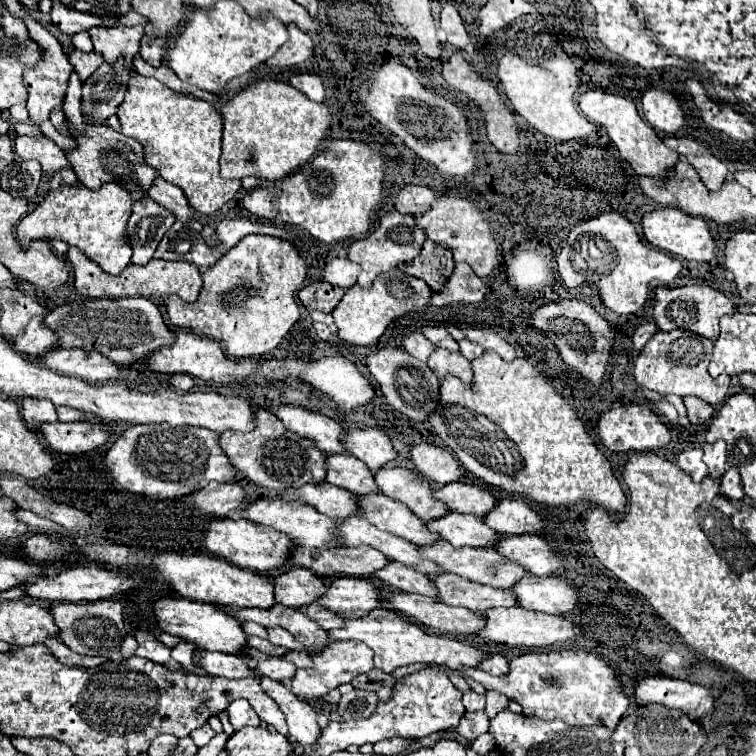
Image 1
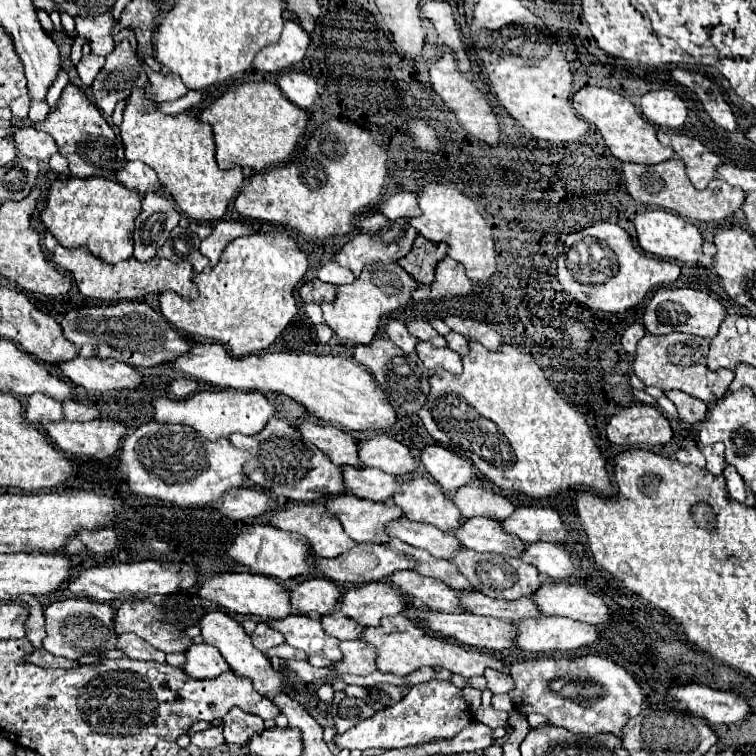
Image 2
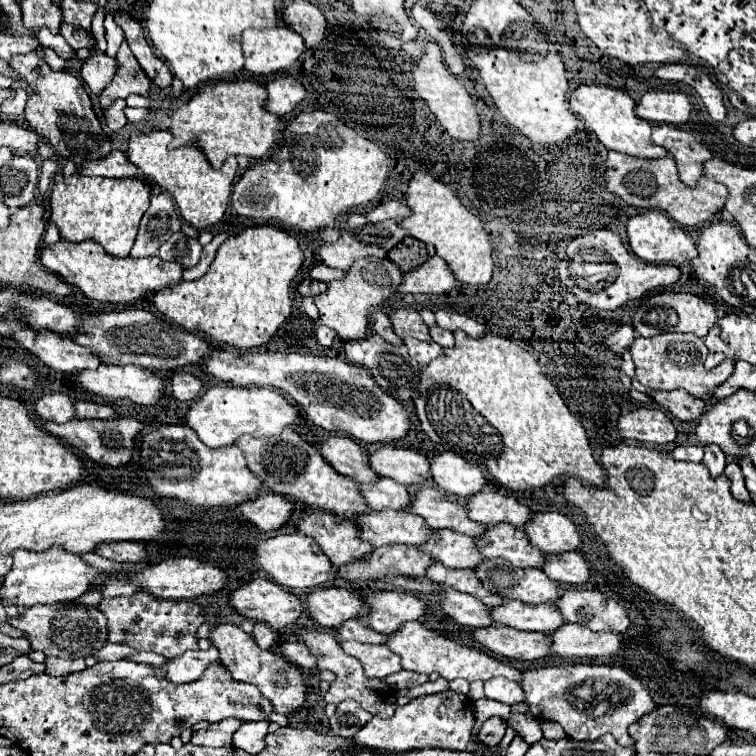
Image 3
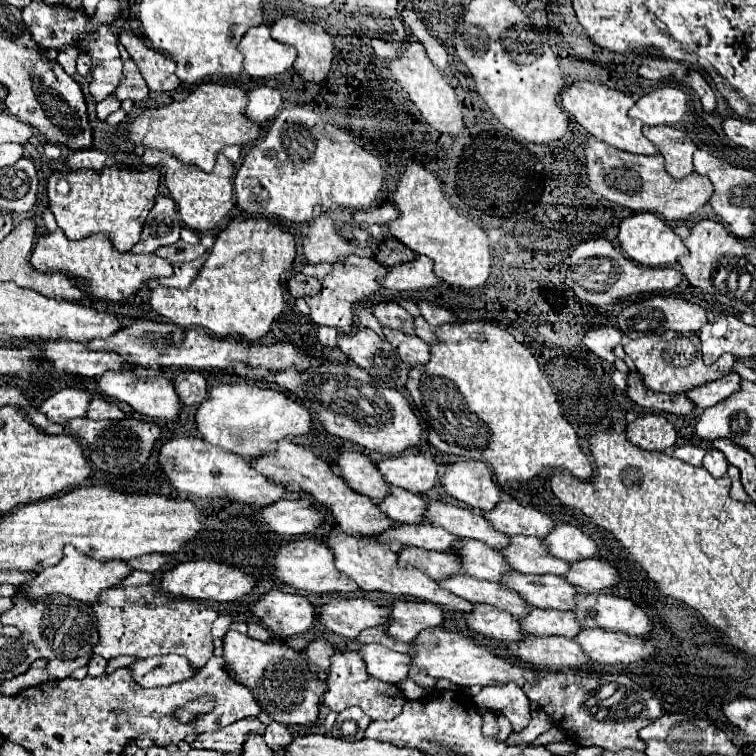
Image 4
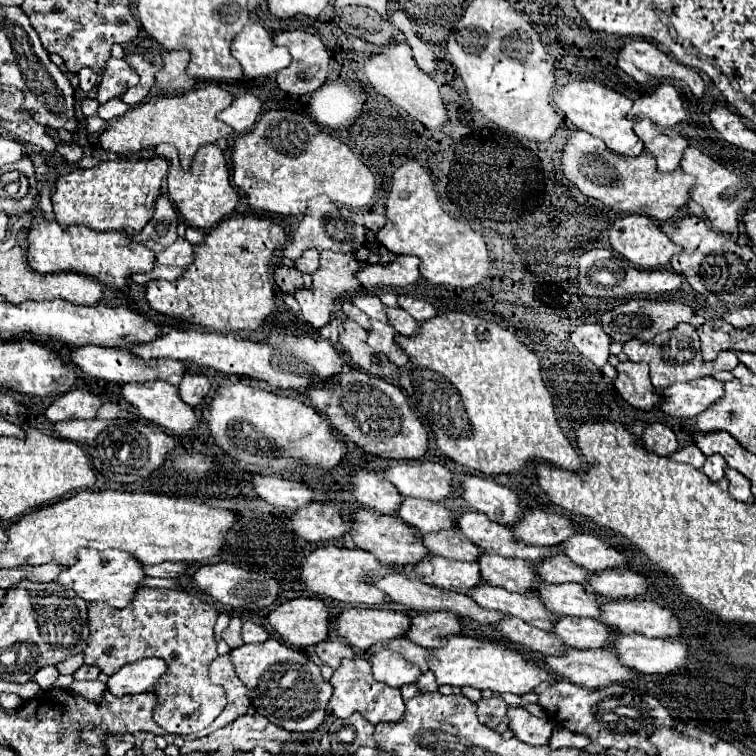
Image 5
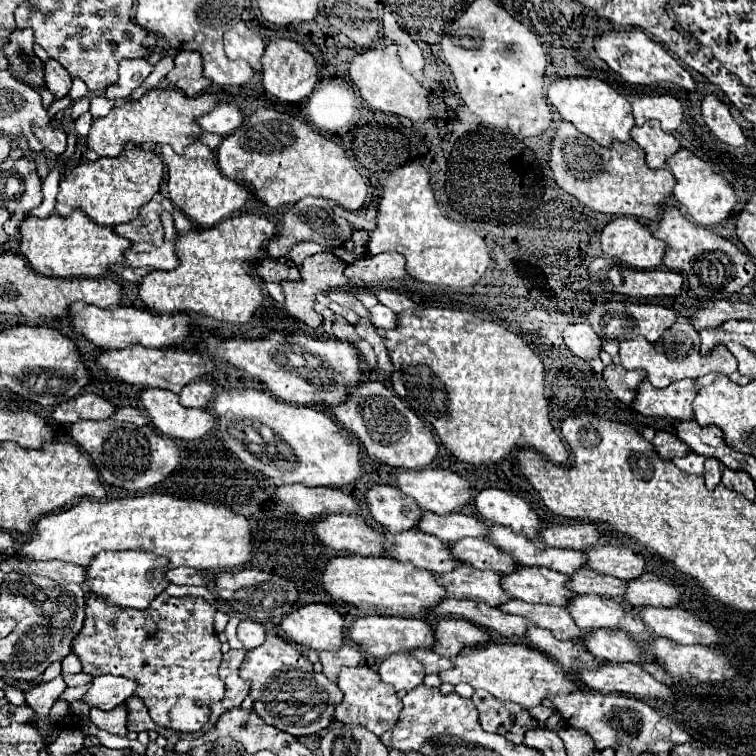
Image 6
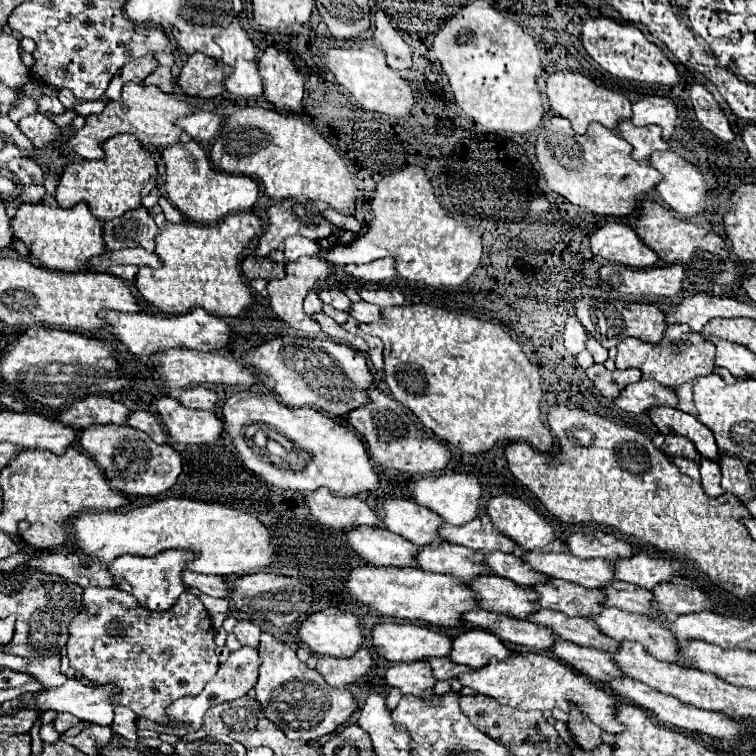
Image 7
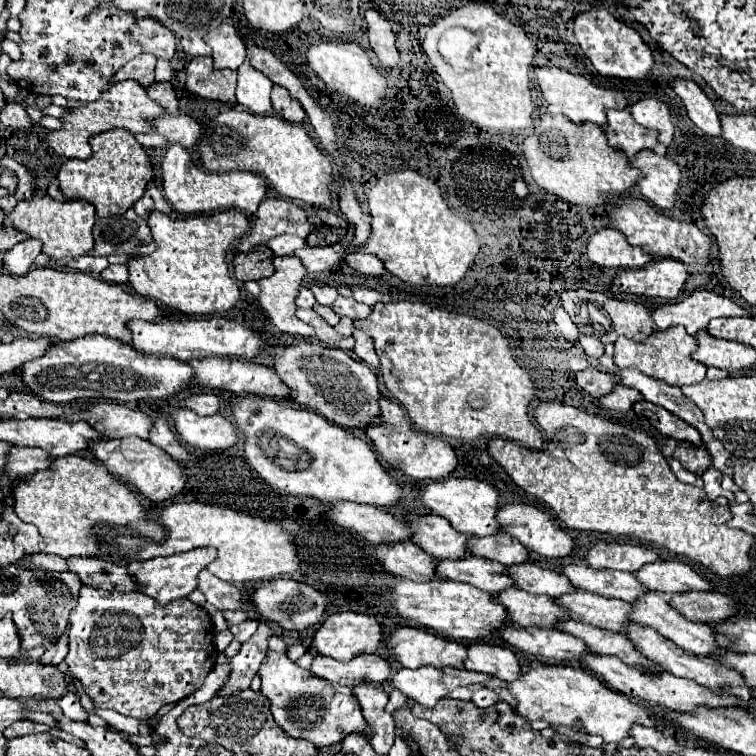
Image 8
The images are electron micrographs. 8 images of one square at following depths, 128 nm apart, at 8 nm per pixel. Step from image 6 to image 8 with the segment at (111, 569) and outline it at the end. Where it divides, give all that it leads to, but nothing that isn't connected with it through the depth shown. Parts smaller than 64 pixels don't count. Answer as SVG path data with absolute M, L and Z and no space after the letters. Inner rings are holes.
M194 548L194 550L178 552L178 554L172 554L172 556L158 556L158 558L150 558L150 560L128 562L126 570L128 570L128 574L132 576L132 580L136 582L138 590L142 594L148 594L160 606L166 606L174 600L180 600L180 598L188 596L196 588L198 572L202 568L206 568L206 564L210 564L214 558L216 558L214 548Z

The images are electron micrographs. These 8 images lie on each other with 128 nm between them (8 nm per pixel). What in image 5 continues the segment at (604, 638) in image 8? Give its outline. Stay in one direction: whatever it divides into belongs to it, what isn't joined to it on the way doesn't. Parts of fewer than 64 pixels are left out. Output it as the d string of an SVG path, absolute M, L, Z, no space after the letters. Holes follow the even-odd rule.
M484 582L468 588L468 596L474 602L478 602L482 608L500 610L504 614L518 616L524 622L528 622L536 628L542 628L542 630L550 630L552 622L558 618L556 614L550 614L544 608L544 604L542 604L542 600L538 600L538 596L508 592L504 588L490 586L490 584L484 584Z

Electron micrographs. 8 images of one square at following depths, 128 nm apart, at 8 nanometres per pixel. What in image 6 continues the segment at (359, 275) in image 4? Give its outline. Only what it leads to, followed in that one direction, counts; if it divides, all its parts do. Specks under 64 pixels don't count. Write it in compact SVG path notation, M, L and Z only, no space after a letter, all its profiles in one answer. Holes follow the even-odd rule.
M320 252L316 256L310 256L308 260L304 260L304 264L300 268L302 280L298 280L298 282L282 282L282 288L284 288L284 294L286 294L284 306L286 306L288 314L294 316L296 320L306 322L310 328L322 326L322 316L314 310L314 298L320 292L346 286L348 278L344 276L344 268L346 268L346 264L336 254L332 254L332 252Z

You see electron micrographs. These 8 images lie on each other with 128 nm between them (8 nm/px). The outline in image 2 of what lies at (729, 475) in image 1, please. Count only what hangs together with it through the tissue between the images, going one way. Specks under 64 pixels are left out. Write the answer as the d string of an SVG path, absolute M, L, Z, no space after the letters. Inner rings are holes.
M726 466L724 468L724 478L726 478L726 490L728 490L730 498L734 498L738 502L744 502L746 500L746 486L744 486L744 480L738 474L738 470L732 468L732 466Z

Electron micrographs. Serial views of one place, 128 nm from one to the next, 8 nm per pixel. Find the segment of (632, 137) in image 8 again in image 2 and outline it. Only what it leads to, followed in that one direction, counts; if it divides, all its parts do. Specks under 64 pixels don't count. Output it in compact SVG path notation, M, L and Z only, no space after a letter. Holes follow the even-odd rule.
M658 130L658 140L664 146L674 148L674 152L684 160L688 178L698 190L704 190L718 174L718 166L722 164L720 158L704 148L702 142L696 138L684 136L684 134L674 134L668 130Z

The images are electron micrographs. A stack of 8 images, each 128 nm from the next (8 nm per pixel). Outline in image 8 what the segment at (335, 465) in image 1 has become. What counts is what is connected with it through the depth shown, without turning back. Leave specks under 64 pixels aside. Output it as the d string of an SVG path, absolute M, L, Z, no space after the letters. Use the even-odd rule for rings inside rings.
M496 532L492 536L468 536L468 550L470 554L500 562L504 566L508 564L520 564L528 560L528 550L506 532Z

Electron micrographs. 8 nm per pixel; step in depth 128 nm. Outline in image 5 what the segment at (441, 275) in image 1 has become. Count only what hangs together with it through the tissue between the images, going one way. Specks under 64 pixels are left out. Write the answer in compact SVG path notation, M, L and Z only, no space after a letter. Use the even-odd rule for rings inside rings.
M368 232L368 242L366 242L364 248L360 248L356 252L356 258L362 264L388 264L390 260L396 260L398 256L394 252L390 252L386 246L382 246L376 240L376 234L374 232Z

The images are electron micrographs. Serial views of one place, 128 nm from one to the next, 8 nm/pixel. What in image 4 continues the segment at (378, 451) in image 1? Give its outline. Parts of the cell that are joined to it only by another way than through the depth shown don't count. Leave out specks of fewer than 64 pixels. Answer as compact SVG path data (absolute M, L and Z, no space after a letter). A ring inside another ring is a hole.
M398 454L376 464L388 484L406 488L414 494L426 494L438 478L438 464L420 454Z

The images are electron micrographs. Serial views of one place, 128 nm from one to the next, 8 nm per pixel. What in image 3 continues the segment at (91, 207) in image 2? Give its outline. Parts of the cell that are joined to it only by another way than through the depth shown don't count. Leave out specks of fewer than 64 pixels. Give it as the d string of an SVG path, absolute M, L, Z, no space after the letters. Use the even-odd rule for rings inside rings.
M78 172L70 178L54 177L50 194L50 220L58 226L60 236L68 242L98 242L106 254L116 258L130 256L138 224L150 204L150 186L140 178L92 178Z

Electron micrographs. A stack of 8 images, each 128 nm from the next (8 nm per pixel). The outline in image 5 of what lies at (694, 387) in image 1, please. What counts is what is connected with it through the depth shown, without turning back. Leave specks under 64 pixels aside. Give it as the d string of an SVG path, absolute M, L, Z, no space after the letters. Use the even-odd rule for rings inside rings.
M680 324L678 328L674 328L670 332L658 334L650 342L628 340L624 344L624 354L632 362L646 362L650 366L650 378L652 378L652 384L654 384L656 390L668 388L674 382L690 382L690 380L696 380L696 378L712 376L714 372L720 372L720 370L734 370L738 366L738 358L732 350L722 350L716 356L716 360L704 362L702 356L700 356L700 340L698 340L696 328L692 324Z

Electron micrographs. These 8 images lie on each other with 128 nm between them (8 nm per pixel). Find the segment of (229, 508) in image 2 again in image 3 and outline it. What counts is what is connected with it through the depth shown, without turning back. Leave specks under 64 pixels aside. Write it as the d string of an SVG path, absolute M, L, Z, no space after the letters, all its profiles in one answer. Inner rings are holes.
M268 492L266 496L258 496L254 500L246 500L244 504L236 506L246 520L256 524L262 530L276 530L280 528L288 516L292 514L292 502L280 494Z

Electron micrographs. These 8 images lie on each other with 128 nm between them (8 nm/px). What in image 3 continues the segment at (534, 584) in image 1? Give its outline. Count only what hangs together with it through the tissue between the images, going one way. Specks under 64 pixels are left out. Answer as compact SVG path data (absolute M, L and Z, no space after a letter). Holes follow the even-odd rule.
M580 586L566 588L554 606L562 612L566 622L588 626L594 632L624 632L630 626L626 610L598 590L586 590Z

